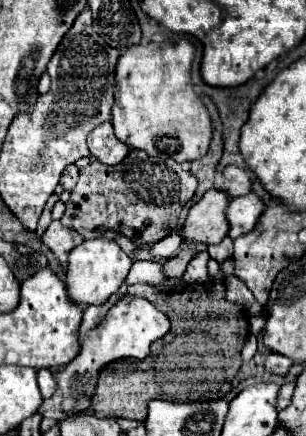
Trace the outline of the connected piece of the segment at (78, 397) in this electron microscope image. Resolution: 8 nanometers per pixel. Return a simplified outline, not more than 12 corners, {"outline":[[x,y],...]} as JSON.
{"outline":[[126,294],[56,372],[62,412],[90,414],[96,378],[142,360],[170,330],[166,314]]}

